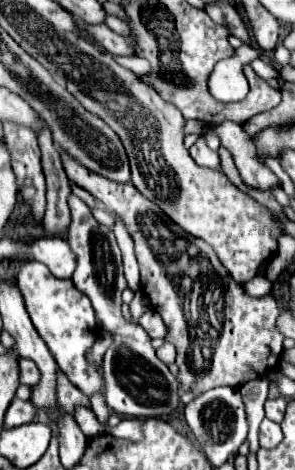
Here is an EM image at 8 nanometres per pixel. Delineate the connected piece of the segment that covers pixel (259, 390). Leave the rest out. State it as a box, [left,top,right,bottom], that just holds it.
[239,378,269,452]

